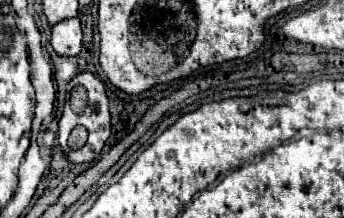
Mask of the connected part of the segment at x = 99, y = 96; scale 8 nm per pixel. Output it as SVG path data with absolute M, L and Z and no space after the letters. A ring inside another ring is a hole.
M89 71L77 73L77 75L67 83L65 109L63 109L63 117L59 119L57 141L59 141L61 149L63 149L63 153L65 153L69 159L89 159L89 161L93 161L93 159L99 155L99 151L103 149L103 145L105 145L105 141L109 139L109 135L111 135L111 113L109 113L109 99L107 99L103 81L101 81L99 77L95 77L93 73L89 73ZM77 91L83 93L83 95L81 95L81 101L77 99ZM75 125L83 125L83 127L87 127L87 131L89 131L87 143L85 143L81 149L77 149L77 151L73 151L73 149L67 145L67 137L69 137L69 133L71 133L71 129L73 129Z

